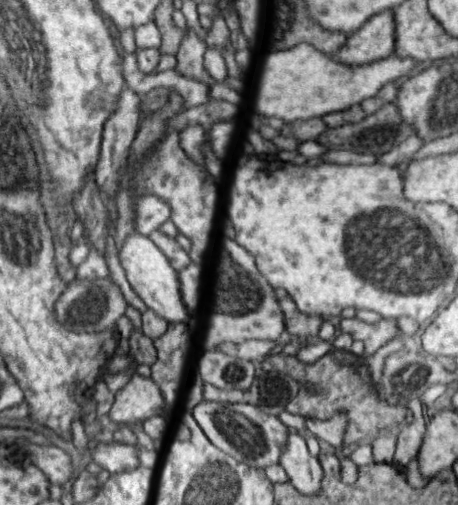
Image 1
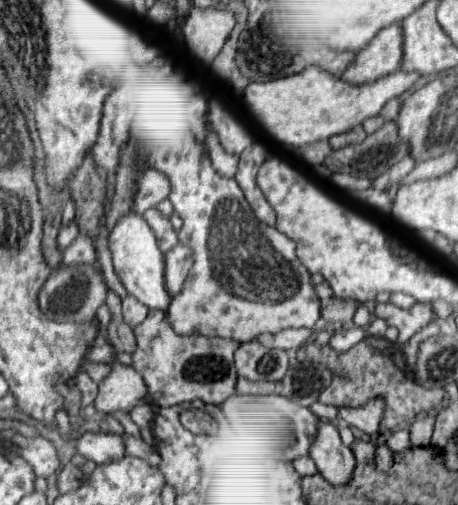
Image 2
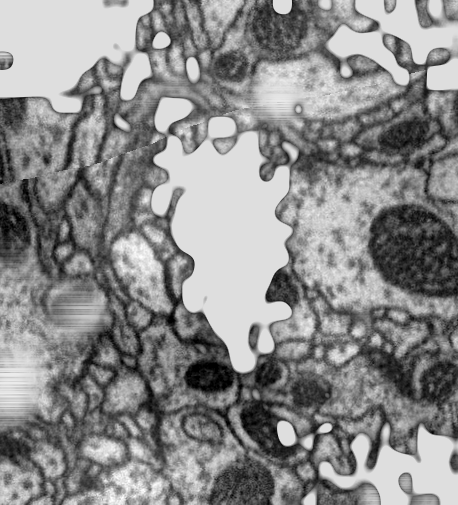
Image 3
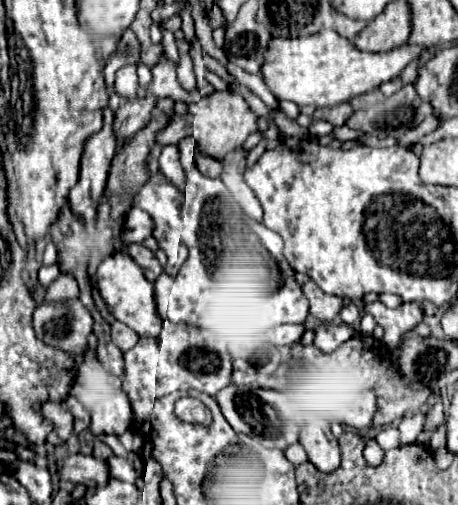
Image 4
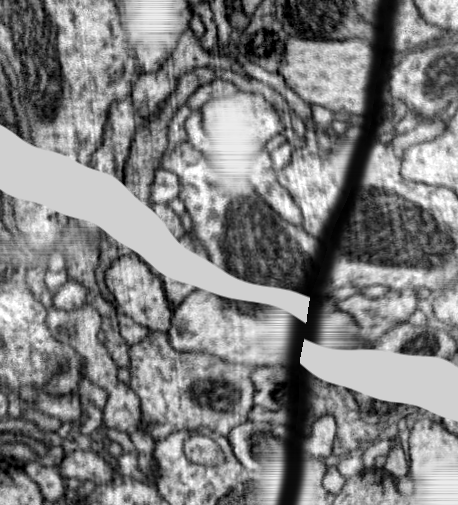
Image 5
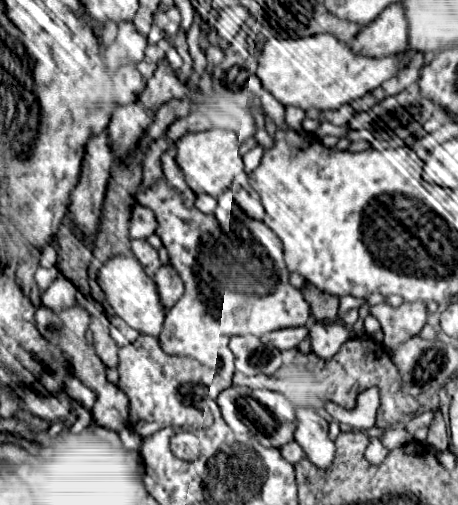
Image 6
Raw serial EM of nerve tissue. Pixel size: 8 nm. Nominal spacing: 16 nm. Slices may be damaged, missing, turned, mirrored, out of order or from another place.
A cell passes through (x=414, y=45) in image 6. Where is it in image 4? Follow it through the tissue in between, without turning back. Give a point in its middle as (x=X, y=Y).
(x=435, y=23)

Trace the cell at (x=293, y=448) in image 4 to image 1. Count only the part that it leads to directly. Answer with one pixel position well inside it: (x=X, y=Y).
(x=276, y=474)

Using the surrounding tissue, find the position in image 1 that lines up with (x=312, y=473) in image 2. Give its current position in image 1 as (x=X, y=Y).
(x=282, y=480)

